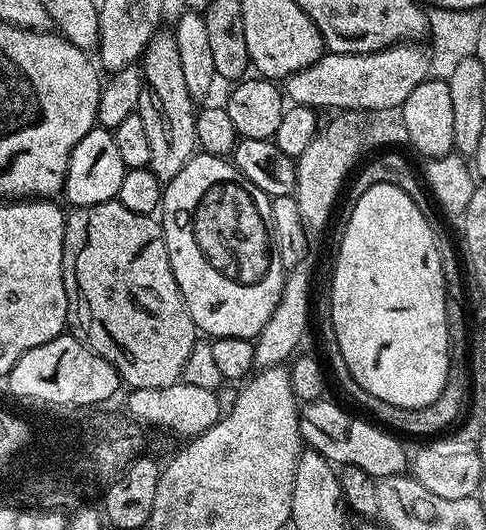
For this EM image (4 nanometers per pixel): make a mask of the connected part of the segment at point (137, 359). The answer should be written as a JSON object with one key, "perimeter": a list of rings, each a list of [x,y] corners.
{"perimeter":[[[117,199],[71,208],[66,213],[62,266],[64,291],[68,295],[66,323],[72,336],[112,363],[121,384],[130,385],[131,390],[179,384],[182,368],[188,363],[188,355],[192,355],[200,330],[180,295],[176,275],[172,275],[161,224],[153,216],[128,211]]]}

